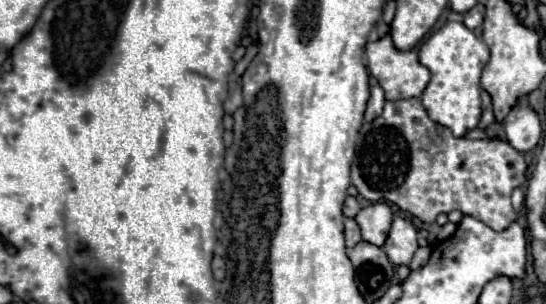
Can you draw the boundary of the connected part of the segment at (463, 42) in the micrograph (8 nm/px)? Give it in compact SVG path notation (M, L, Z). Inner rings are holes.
M446 22L420 46L420 64L426 66L432 74L424 94L420 96L422 104L428 110L428 116L434 122L450 128L454 136L464 136L480 122L480 74L488 62L488 56L488 46L476 38L474 32L468 30L462 22Z

